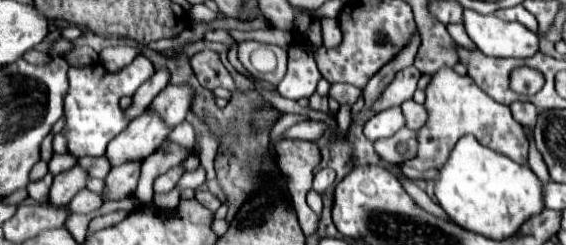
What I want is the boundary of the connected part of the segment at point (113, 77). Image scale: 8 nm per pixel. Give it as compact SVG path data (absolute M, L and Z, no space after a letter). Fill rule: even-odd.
M137 56L129 66L119 72L109 72L101 62L75 68L71 66L69 88L65 92L65 128L63 134L67 138L69 154L81 156L103 156L107 144L122 132L129 122L125 110L119 106L123 96L133 96L135 90L153 74L153 64L145 56Z

